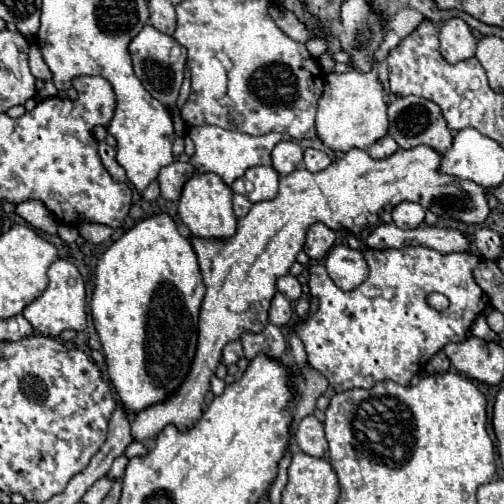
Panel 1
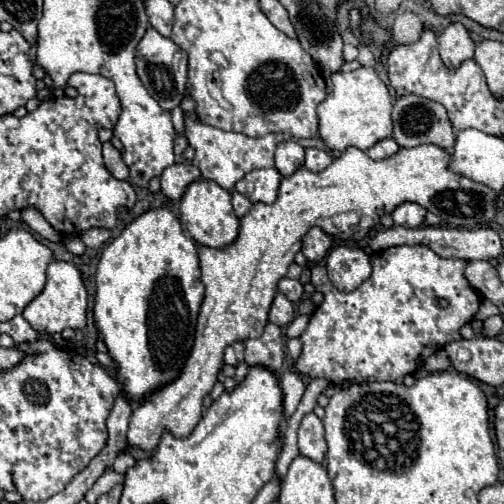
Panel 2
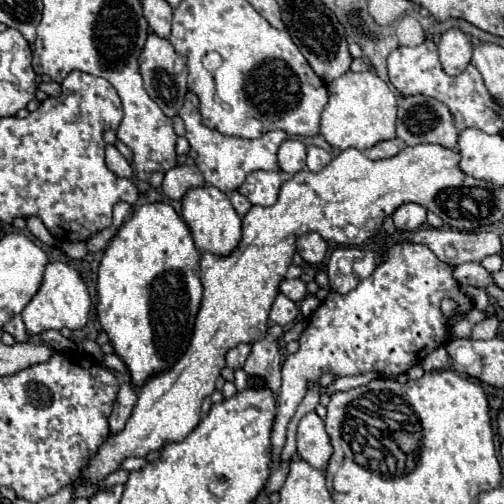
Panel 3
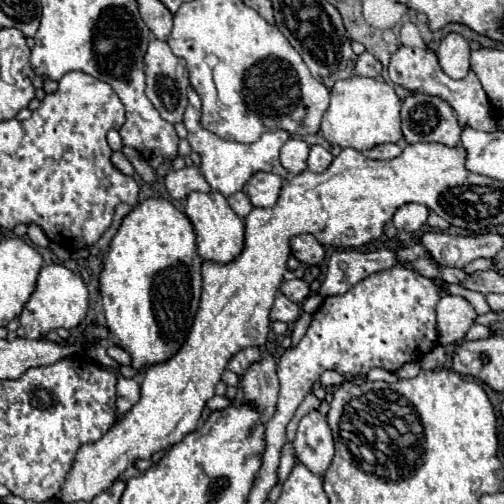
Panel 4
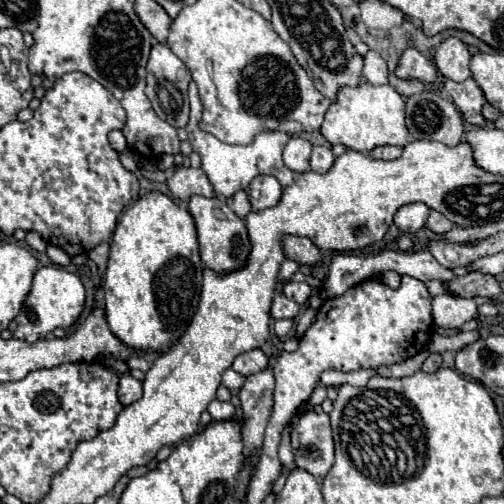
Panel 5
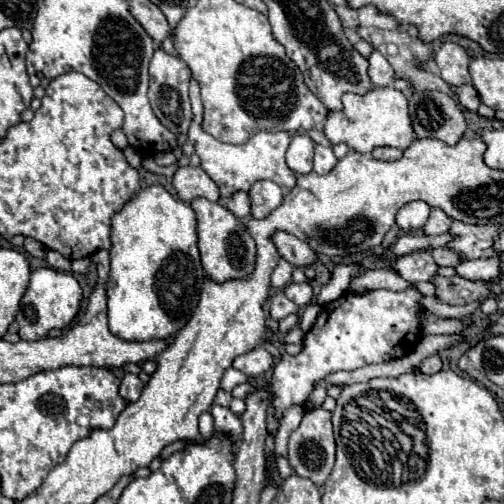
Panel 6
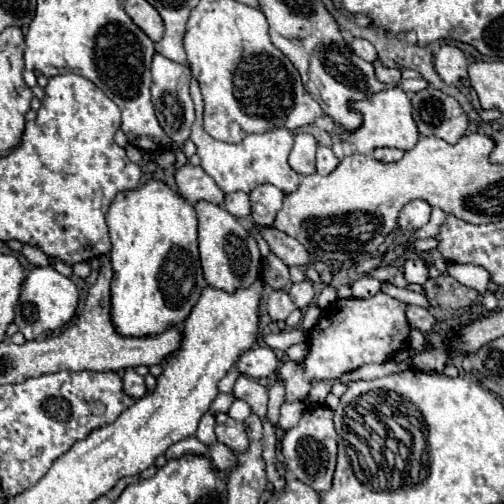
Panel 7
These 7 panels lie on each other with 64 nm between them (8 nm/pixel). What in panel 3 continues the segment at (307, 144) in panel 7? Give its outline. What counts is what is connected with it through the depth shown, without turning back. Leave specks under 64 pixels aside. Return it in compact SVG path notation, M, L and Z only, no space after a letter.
M288 138L286 142L282 142L282 146L278 150L278 164L280 164L282 172L292 176L306 168L304 156L306 156L306 146L296 138Z

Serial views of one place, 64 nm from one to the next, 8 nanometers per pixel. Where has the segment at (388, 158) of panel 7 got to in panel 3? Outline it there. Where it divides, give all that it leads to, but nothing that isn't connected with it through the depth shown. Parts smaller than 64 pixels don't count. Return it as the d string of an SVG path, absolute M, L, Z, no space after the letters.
M386 140L386 142L380 142L372 148L368 148L364 154L370 158L370 160L380 160L380 158L392 158L400 152L400 144L392 142L392 140Z

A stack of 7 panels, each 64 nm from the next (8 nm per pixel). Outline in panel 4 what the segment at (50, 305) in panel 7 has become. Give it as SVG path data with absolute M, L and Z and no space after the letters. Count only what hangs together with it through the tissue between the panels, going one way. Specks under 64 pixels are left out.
M52 264L52 266L44 266L40 270L38 282L36 282L36 290L32 292L30 300L26 302L22 314L20 314L20 328L16 332L12 332L8 338L30 338L30 340L40 340L44 338L50 330L56 328L76 328L88 310L88 290L82 282L80 276L76 276L72 270L64 268L62 264Z

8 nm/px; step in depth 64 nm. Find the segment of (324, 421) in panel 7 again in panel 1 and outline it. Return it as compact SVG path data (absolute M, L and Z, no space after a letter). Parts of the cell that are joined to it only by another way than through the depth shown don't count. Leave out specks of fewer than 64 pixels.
M306 416L296 430L298 448L314 458L322 458L328 452L328 442L324 438L324 426L316 416Z

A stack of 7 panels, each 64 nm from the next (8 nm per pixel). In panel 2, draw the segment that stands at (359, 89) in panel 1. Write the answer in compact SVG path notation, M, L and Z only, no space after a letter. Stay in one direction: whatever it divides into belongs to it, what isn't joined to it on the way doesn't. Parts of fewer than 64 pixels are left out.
M358 68L354 72L336 72L326 80L326 100L318 106L320 138L330 150L344 152L354 146L360 150L372 148L372 144L392 136L392 108L394 98L386 84L378 78L374 68Z

